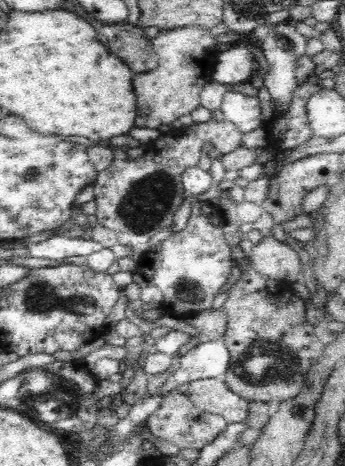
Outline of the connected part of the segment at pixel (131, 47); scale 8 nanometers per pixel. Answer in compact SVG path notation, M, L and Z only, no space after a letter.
M128 22L104 24L97 30L97 36L116 57L128 63L134 74L146 73L156 69L159 57L150 40L146 38L144 28Z

